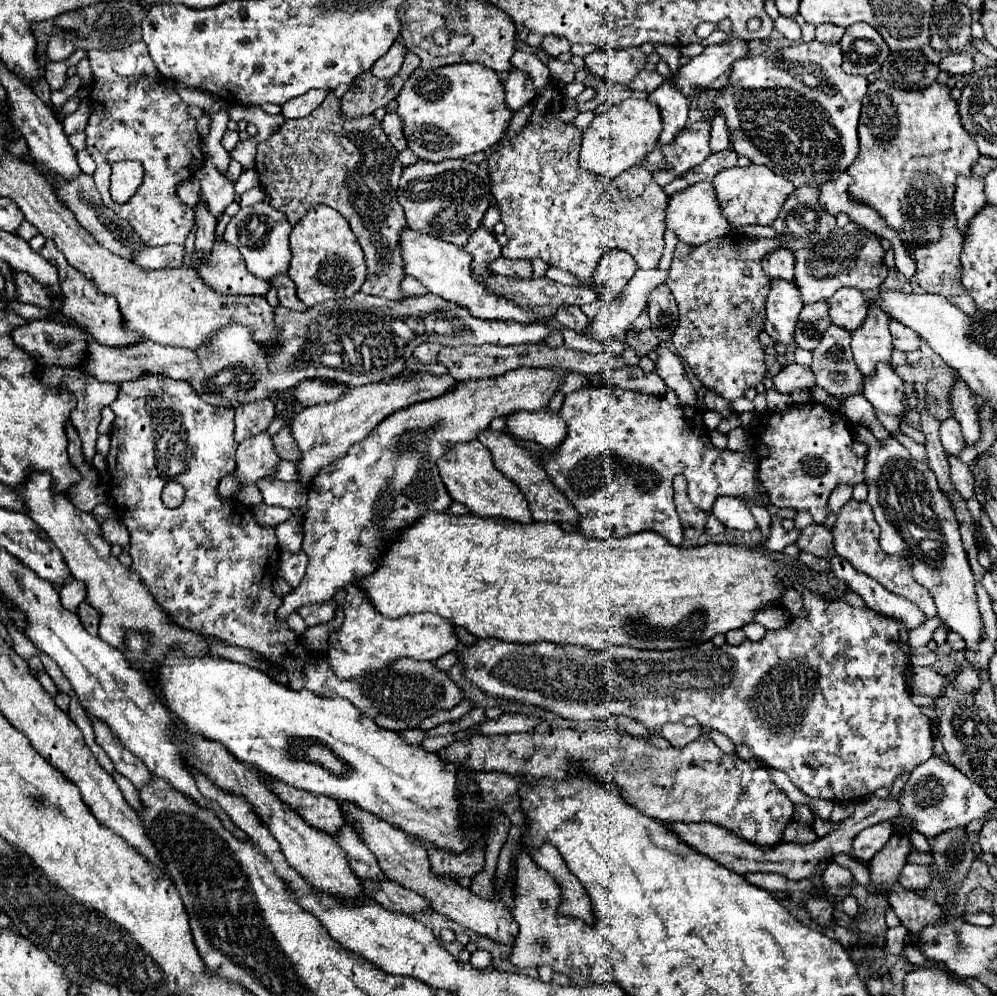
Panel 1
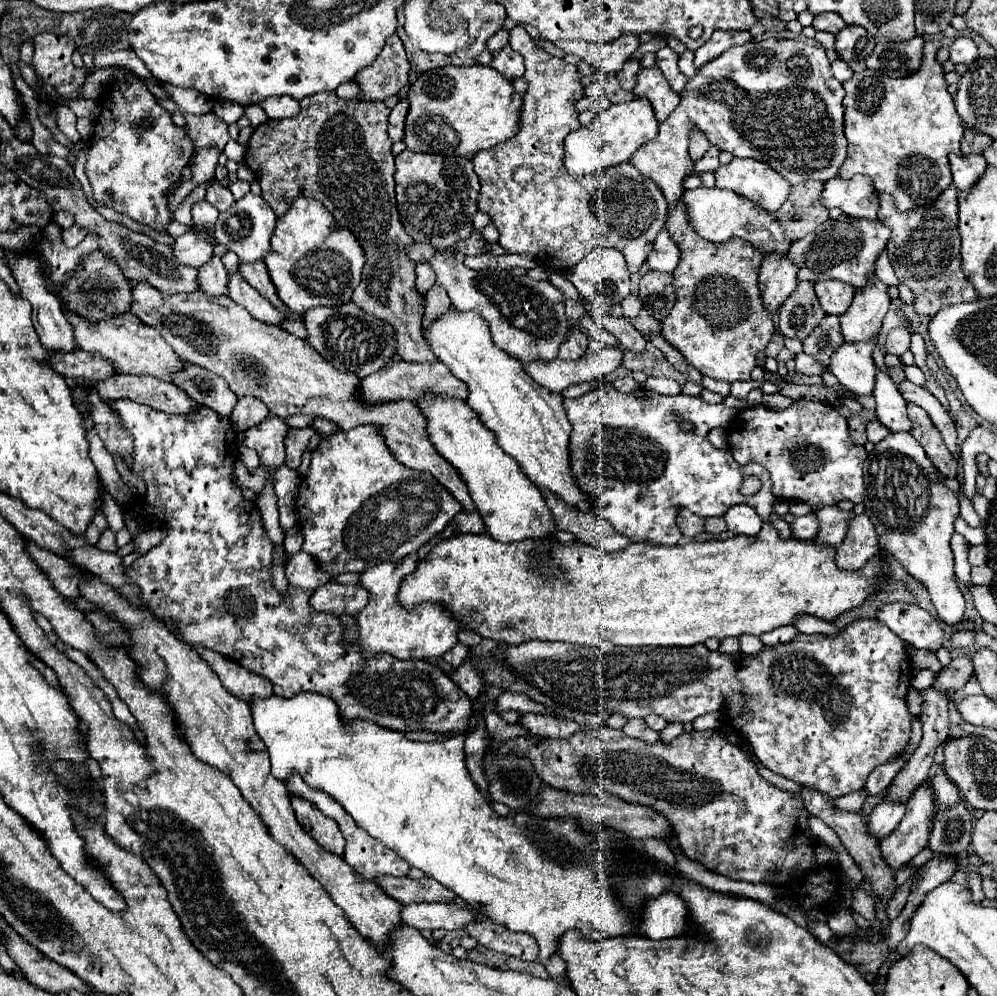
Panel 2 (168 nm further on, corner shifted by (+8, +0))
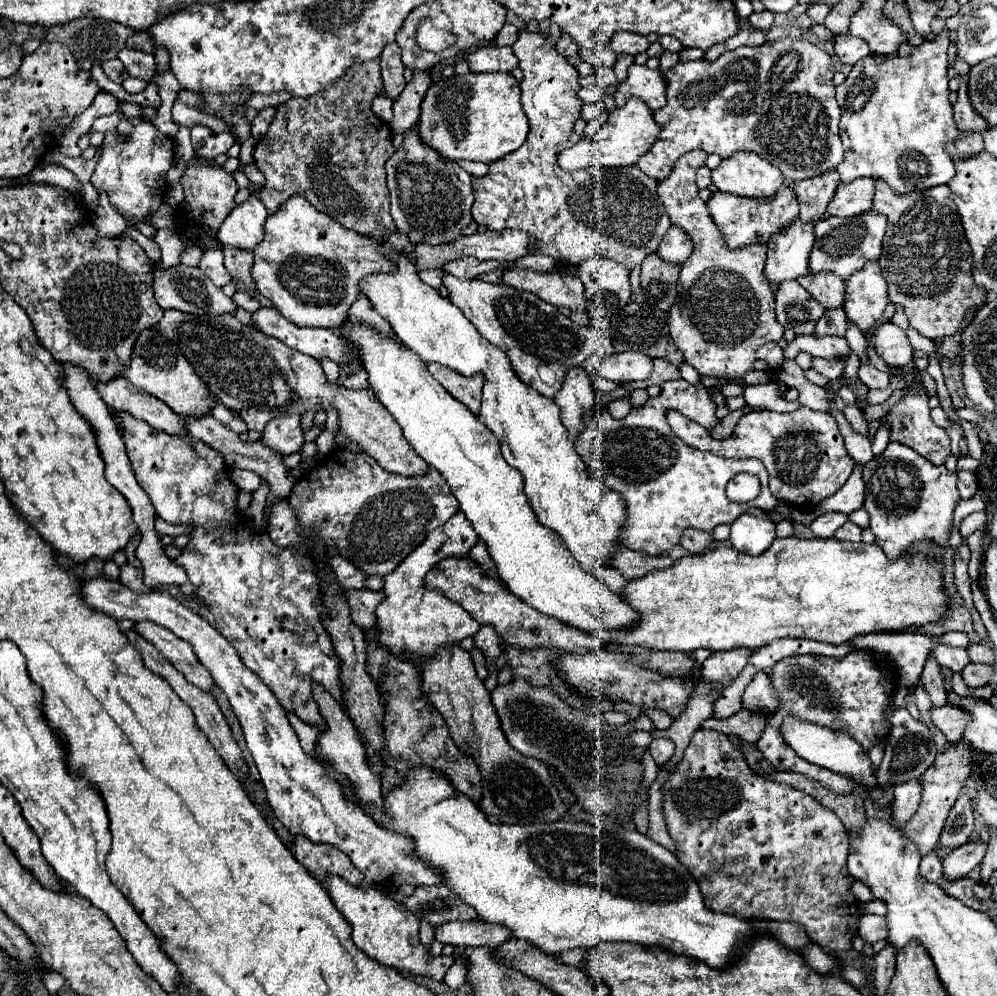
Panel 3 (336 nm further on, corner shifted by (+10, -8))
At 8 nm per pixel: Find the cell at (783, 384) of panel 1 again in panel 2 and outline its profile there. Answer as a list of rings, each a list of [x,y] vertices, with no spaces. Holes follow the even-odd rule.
[[[800,352],[796,358],[796,372],[798,374],[806,374],[806,376],[814,376],[814,374],[824,374],[828,368],[824,368],[824,364],[820,364],[814,356],[808,356],[804,352]]]

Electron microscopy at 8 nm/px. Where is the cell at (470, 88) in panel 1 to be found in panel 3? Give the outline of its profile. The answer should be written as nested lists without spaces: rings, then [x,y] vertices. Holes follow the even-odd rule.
[[[468,72],[462,76],[462,82],[458,74],[452,78],[442,78],[428,88],[416,128],[418,128],[420,140],[448,160],[478,160],[486,164],[496,162],[506,154],[518,150],[528,136],[528,118],[520,104],[520,84],[512,74]]]

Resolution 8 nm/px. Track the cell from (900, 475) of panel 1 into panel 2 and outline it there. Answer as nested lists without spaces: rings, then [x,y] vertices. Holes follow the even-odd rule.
[[[902,432],[890,434],[890,440],[884,440],[878,446],[874,446],[874,450],[868,454],[868,460],[864,462],[864,482],[864,506],[868,518],[876,528],[880,548],[886,554],[892,554],[896,560],[900,560],[906,572],[928,588],[938,618],[942,622],[958,624],[964,616],[964,596],[954,582],[954,556],[950,550],[950,536],[954,534],[954,520],[960,516],[960,510],[956,494],[946,486],[946,478],[936,470],[936,466],[926,456],[924,448],[912,438],[912,434]]]

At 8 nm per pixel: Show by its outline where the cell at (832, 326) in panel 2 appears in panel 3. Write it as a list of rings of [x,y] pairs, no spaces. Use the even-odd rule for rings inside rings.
[[[842,308],[826,310],[824,316],[816,322],[816,336],[844,336],[846,334],[846,314]]]

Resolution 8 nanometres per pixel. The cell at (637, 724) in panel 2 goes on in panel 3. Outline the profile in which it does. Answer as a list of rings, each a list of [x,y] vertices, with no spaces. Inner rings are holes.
[[[654,738],[650,744],[650,754],[656,760],[656,764],[664,764],[674,754],[674,742],[670,738]]]

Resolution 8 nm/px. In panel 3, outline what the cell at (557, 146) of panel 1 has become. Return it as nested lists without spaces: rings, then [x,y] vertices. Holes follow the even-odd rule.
[[[522,30],[518,40],[512,44],[512,50],[520,60],[518,68],[524,74],[520,88],[522,106],[530,122],[530,134],[516,152],[500,158],[498,162],[492,162],[486,176],[474,178],[474,220],[494,232],[506,228],[526,232],[534,240],[534,254],[542,252],[542,246],[554,246],[554,250],[558,252],[558,260],[564,268],[578,266],[594,256],[606,256],[624,264],[628,270],[634,270],[634,266],[640,266],[648,254],[656,252],[662,236],[672,226],[656,192],[658,182],[654,182],[636,166],[612,170],[588,168],[574,172],[574,176],[562,172],[556,164],[558,152],[574,146],[580,140],[580,136],[574,132],[574,122],[580,118],[580,110],[584,106],[584,102],[578,98],[578,72],[566,62],[564,56],[556,52],[554,46],[546,44],[546,38],[542,34]]]

